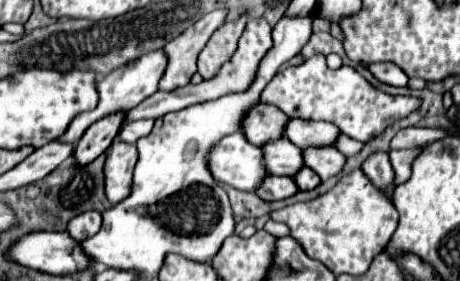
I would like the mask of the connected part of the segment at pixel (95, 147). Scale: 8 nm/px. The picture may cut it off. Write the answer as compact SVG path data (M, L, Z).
M118 111L92 123L88 131L82 135L82 139L78 141L78 147L74 151L76 163L86 165L86 163L92 163L98 155L102 155L110 147L112 139L120 133L124 121L126 121L126 113Z

